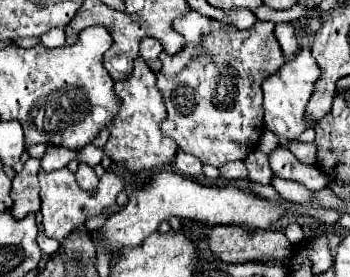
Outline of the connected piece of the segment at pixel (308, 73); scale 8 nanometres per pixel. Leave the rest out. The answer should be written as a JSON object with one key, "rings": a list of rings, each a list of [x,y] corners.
{"rings":[[[302,47],[294,55],[294,59],[286,61],[280,67],[280,71],[276,71],[276,75],[268,75],[268,79],[264,79],[264,83],[262,83],[266,129],[270,129],[280,139],[286,139],[286,141],[296,139],[308,127],[308,123],[304,121],[304,109],[314,91],[314,81],[318,77],[320,77],[320,69],[318,69],[316,61],[312,59],[312,53],[308,47]]]}

